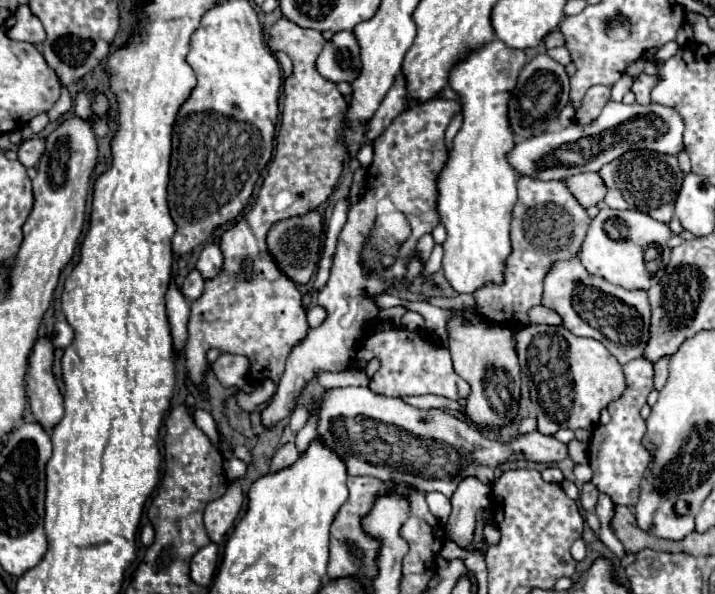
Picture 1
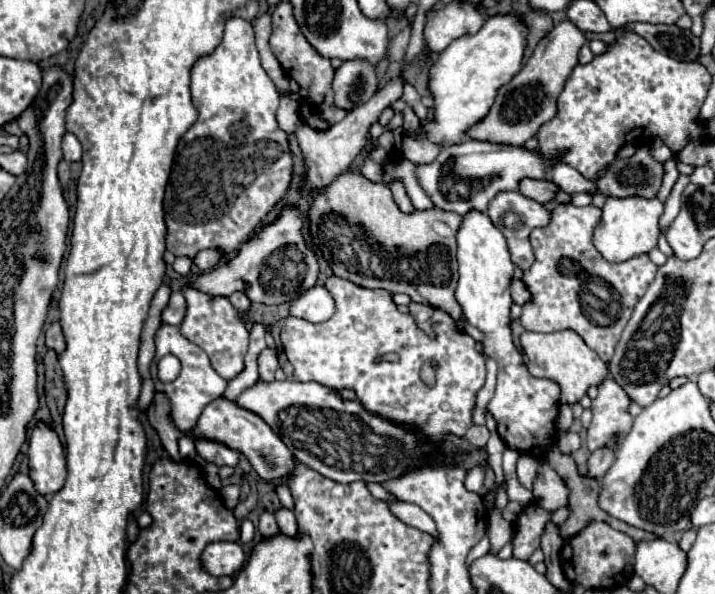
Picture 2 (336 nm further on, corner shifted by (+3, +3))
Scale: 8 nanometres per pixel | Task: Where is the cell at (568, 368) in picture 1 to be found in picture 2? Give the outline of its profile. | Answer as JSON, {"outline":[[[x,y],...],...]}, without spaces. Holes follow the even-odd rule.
{"outline":[[[525,330],[521,334],[521,348],[527,354],[527,368],[529,374],[535,378],[549,378],[559,384],[561,404],[575,404],[579,402],[589,386],[599,386],[605,376],[609,374],[607,364],[583,342],[583,338],[571,330],[563,332],[551,332],[551,334],[539,334],[539,332],[529,332]]]}

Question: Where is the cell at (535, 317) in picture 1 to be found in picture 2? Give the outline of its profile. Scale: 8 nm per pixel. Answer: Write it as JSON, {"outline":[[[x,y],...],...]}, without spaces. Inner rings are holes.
{"outline":[[[513,278],[513,286],[511,286],[511,298],[513,298],[513,302],[515,302],[515,304],[519,304],[519,306],[527,304],[527,302],[529,302],[529,298],[531,298],[529,290],[525,288],[525,284],[523,284],[521,280],[517,280],[517,278]]]}

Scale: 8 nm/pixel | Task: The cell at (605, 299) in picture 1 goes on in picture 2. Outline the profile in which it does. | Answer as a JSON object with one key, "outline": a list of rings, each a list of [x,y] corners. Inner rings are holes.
{"outline":[[[559,204],[553,210],[551,224],[531,232],[535,262],[529,270],[525,270],[523,282],[533,300],[523,306],[521,324],[525,330],[533,332],[573,330],[591,350],[599,354],[603,362],[609,362],[635,304],[645,294],[649,282],[653,282],[657,266],[647,254],[621,264],[605,262],[591,242],[593,228],[597,226],[599,218],[601,210],[591,204],[583,208]]]}

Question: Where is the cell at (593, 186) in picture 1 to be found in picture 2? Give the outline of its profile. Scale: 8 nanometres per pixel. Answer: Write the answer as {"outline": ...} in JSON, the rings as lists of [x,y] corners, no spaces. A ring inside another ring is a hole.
{"outline":[[[525,178],[525,182],[521,182],[521,186],[519,186],[519,192],[523,196],[537,200],[541,204],[553,202],[557,190],[559,190],[559,186],[551,180],[529,180],[529,178]]]}

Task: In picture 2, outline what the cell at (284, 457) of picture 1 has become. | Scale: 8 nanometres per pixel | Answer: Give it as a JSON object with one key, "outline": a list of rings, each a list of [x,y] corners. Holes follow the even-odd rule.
{"outline":[[[263,510],[261,518],[259,518],[259,532],[261,536],[269,536],[269,534],[277,534],[279,526],[277,526],[277,520],[275,520],[275,514],[269,512],[269,510]]]}

